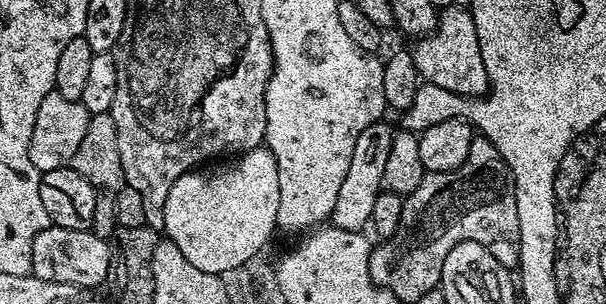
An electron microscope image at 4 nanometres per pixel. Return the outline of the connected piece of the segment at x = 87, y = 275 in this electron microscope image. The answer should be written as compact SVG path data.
M49 225L32 240L32 273L40 280L56 280L79 288L98 286L110 277L112 246L107 239L94 234L93 229L73 230Z

